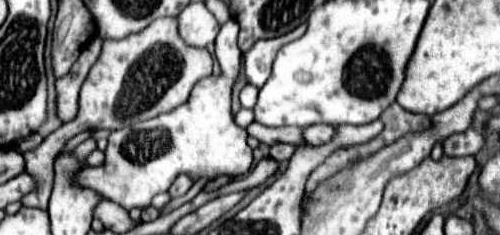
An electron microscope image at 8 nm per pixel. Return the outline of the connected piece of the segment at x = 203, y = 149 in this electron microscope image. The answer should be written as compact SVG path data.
M228 20L216 38L216 58L220 64L220 76L212 74L212 76L206 76L206 80L200 80L194 86L186 104L174 108L172 112L166 112L162 116L156 116L154 120L146 120L142 124L136 124L136 130L132 130L132 128L114 130L108 138L104 166L84 168L78 176L78 184L100 192L106 200L112 200L112 202L124 206L126 210L132 210L134 206L140 206L140 208L150 206L150 200L156 194L166 192L178 174L186 174L190 178L202 178L204 176L210 180L216 176L222 176L222 174L226 174L230 178L246 174L252 166L252 148L246 144L248 132L234 124L232 110L230 110L232 86L234 86L234 82L240 74L240 66L242 66L242 52L236 44L238 30L240 28L238 28L236 20Z

